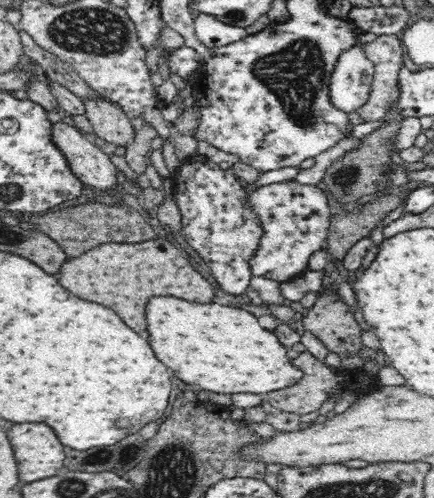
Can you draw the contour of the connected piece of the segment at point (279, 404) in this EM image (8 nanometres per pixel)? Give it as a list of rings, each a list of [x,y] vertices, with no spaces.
[[[304,351],[297,358],[291,360],[292,364],[301,370],[302,380],[290,388],[282,388],[276,392],[268,392],[265,398],[274,408],[282,412],[293,412],[300,415],[308,414],[318,410],[328,397],[336,394],[336,402],[342,397],[346,390],[353,391],[356,394],[356,399],[360,396],[370,394],[374,388],[378,388],[377,379],[372,380],[369,375],[366,375],[364,369],[354,369],[335,373],[324,363],[318,361],[309,351]]]

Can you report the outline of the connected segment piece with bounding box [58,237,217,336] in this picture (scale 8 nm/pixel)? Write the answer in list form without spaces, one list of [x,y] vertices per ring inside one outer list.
[[[159,237],[134,244],[100,244],[84,252],[84,256],[69,258],[59,273],[58,283],[72,294],[112,308],[132,330],[144,332],[144,336],[148,336],[144,306],[152,296],[176,296],[202,304],[217,301],[216,288],[190,266],[183,250]]]

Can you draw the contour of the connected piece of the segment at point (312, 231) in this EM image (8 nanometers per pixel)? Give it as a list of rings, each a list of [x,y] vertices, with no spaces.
[[[294,181],[271,183],[258,187],[247,194],[249,206],[261,224],[261,239],[259,240],[256,256],[250,260],[250,271],[253,276],[260,276],[278,283],[290,282],[303,276],[310,262],[310,256],[322,249],[329,229],[330,206],[326,193],[315,185],[300,184]]]

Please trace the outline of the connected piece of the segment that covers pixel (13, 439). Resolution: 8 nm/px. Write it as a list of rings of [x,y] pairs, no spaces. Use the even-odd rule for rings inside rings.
[[[14,424],[8,430],[8,440],[18,460],[22,482],[36,482],[56,476],[64,462],[64,446],[46,424]]]

